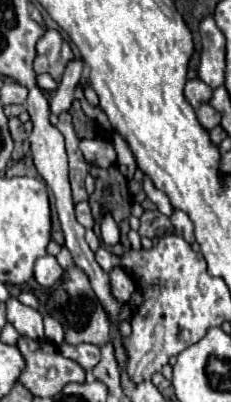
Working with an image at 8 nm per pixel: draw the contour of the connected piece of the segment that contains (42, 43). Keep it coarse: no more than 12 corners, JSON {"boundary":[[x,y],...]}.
{"boundary":[[57,30],[37,42],[35,72],[61,80],[71,46]]}

